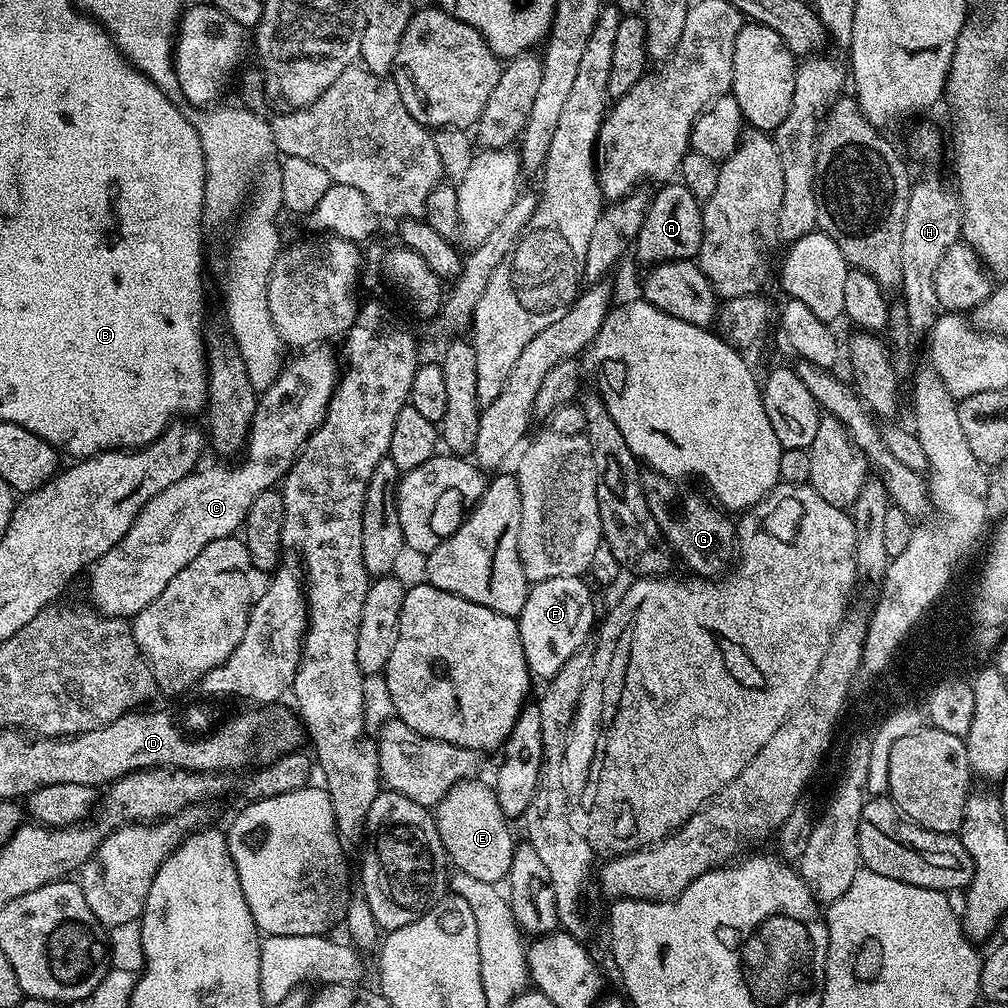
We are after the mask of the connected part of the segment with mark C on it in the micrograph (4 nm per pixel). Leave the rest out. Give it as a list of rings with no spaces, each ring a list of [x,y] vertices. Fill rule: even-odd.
[[[312,346],[297,356],[300,356],[297,360],[289,359],[280,369],[279,378],[267,390],[259,393],[254,422],[248,435],[246,455],[243,457],[245,460],[240,465],[220,462],[224,464],[201,467],[186,478],[174,482],[174,486],[166,486],[162,494],[150,498],[150,502],[142,506],[130,530],[126,530],[124,540],[106,554],[102,554],[102,558],[91,565],[92,577],[88,580],[88,592],[93,600],[91,603],[105,616],[131,618],[146,610],[146,606],[150,606],[150,602],[154,602],[158,594],[166,590],[170,578],[174,578],[178,570],[186,570],[186,566],[190,566],[190,562],[194,562],[194,558],[198,558],[198,554],[202,554],[202,550],[206,550],[210,542],[239,533],[252,500],[258,498],[258,494],[262,494],[266,489],[276,488],[288,475],[296,461],[296,455],[307,442],[308,435],[324,420],[330,398],[336,393],[338,379],[338,356],[337,353],[335,356],[328,346]]]

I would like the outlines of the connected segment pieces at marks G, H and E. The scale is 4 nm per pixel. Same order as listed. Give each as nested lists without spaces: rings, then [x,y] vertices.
[[[648,470],[641,475],[642,490],[646,494],[646,506],[650,506],[650,514],[654,514],[654,522],[658,522],[658,530],[664,535],[664,541],[672,549],[677,557],[684,559],[684,564],[689,568],[689,573],[700,578],[720,578],[733,567],[738,556],[736,542],[736,524],[733,517],[725,512],[725,509],[715,503],[703,500],[695,496],[688,488],[683,488],[683,483],[677,482],[668,476],[660,476],[657,472]]]
[[[928,176],[913,185],[907,202],[906,219],[902,232],[902,278],[900,299],[908,310],[913,335],[935,329],[941,306],[934,289],[934,274],[938,264],[950,246],[960,239],[960,210],[955,193],[946,190],[945,184],[936,176]]]
[[[469,778],[450,786],[450,790],[446,790],[446,794],[436,805],[434,815],[447,863],[451,867],[453,864],[456,872],[470,874],[470,878],[487,884],[499,885],[507,881],[514,839],[512,840],[512,832],[508,829],[510,821],[502,814],[502,806],[498,806],[498,798],[491,783],[483,784],[480,778]]]

